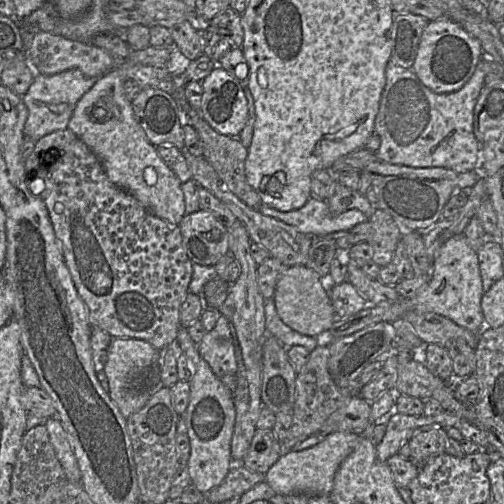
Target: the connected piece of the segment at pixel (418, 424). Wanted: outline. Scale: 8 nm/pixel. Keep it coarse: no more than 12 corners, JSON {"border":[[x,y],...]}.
{"border":[[397,413],[376,446],[386,462],[416,434],[455,427],[459,416]]}

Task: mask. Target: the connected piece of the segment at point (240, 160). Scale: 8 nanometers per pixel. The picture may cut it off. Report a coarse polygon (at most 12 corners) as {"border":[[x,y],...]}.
{"border":[[189,105],[202,156],[228,189],[258,210],[262,201],[248,184],[248,149],[218,133]]}

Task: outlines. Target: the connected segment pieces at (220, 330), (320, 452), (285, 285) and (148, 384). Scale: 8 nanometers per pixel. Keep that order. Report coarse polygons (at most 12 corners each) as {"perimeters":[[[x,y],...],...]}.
{"perimeters":[[[218,317],[197,349],[218,378],[236,374],[229,322]],[[348,432],[284,452],[265,481],[280,495],[329,495],[358,444]],[[284,267],[272,299],[292,330],[329,345],[337,317],[322,278]],[[112,338],[103,371],[125,418],[159,387],[159,351]]]}

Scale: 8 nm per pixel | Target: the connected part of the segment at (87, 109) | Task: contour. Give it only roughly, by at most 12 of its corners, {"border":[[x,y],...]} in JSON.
{"border":[[170,48],[132,50],[77,102],[68,129],[108,179],[178,225],[181,181],[159,156],[123,84],[134,64]]}

